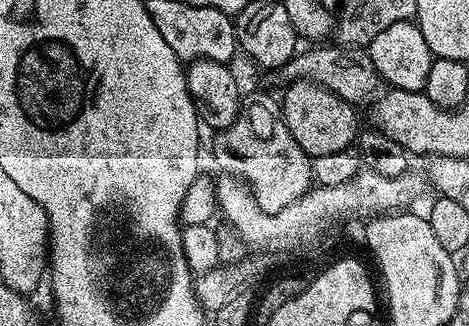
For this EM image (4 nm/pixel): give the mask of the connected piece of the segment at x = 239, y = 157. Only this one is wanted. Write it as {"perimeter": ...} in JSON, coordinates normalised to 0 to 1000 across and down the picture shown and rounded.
{"perimeter":[[[539,285],[520,301],[493,390],[469,399],[454,433],[454,482],[473,534],[507,543],[544,598],[544,623],[565,653],[593,653],[670,577],[667,500],[657,469],[629,439],[599,359],[593,301],[574,285]]]}

